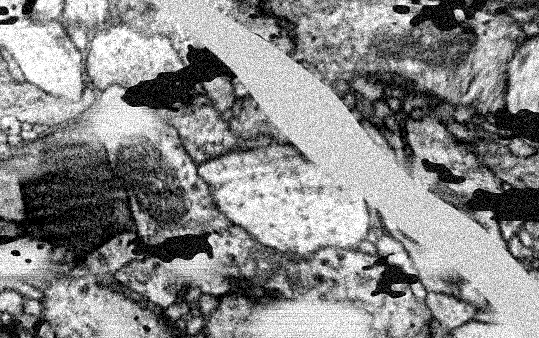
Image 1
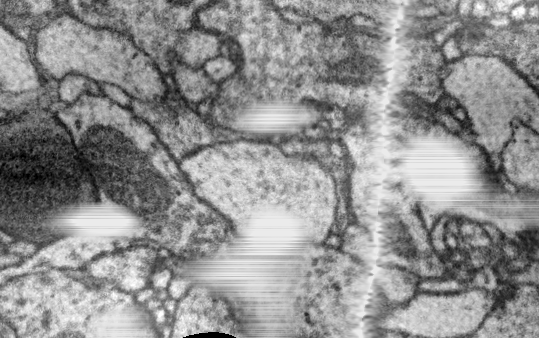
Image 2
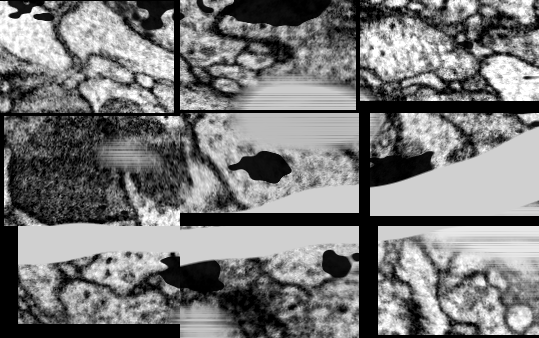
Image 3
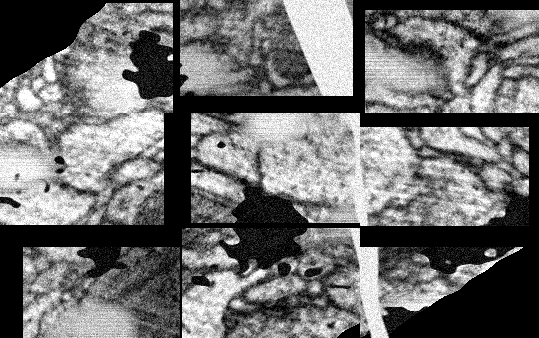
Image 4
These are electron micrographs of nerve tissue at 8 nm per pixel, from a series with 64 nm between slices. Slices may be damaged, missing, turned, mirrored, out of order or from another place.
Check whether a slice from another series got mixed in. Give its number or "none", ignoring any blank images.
none

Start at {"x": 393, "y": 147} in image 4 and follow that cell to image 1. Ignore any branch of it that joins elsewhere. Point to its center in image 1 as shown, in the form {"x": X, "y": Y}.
{"x": 288, "y": 204}

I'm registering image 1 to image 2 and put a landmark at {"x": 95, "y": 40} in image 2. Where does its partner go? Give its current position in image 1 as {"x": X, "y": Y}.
{"x": 144, "y": 55}

